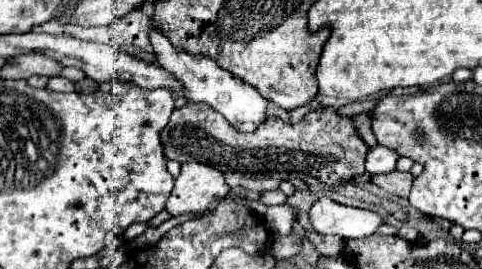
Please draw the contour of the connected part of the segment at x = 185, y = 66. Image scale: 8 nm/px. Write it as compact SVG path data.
M156 28L150 30L150 44L156 54L156 64L174 74L184 84L184 98L192 102L204 102L212 106L216 112L226 116L232 128L242 132L254 132L264 120L266 120L266 98L258 94L256 88L252 88L246 82L240 82L230 72L220 70L210 58L206 56L190 56L182 50L174 50L174 46L160 34Z

